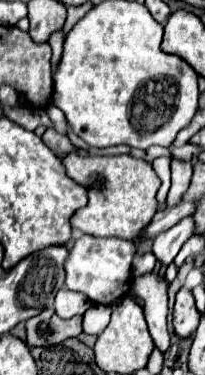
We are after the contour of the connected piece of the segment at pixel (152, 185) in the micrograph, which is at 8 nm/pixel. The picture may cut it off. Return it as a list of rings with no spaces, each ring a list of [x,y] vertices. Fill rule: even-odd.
[[[67,153],[63,159],[67,175],[87,189],[89,203],[75,211],[71,217],[73,229],[79,229],[93,237],[121,237],[137,241],[141,229],[151,221],[157,211],[155,193],[161,185],[153,167],[137,157],[131,155],[79,155]]]

